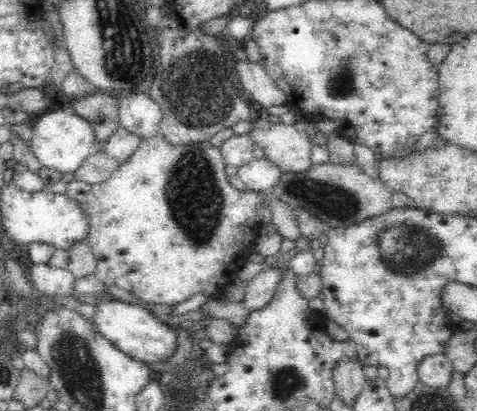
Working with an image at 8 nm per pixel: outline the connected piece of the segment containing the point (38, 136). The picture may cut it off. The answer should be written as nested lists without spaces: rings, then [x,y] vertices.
[[[57,110],[49,114],[40,114],[37,122],[32,126],[32,136],[28,145],[41,166],[65,173],[75,172],[83,161],[96,151],[95,143],[95,131],[89,121],[70,110],[65,112]]]

